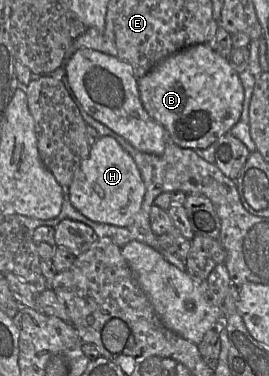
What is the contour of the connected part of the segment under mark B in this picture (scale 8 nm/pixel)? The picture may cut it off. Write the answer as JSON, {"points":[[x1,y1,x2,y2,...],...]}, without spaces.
{"points":[[206,44,193,45,166,57,138,79,138,88,145,110,165,128,169,139,179,147,208,148,228,134,241,118,244,88,240,81,240,74,225,57]]}

